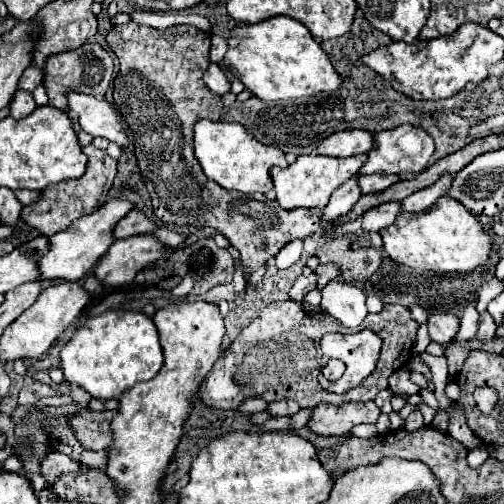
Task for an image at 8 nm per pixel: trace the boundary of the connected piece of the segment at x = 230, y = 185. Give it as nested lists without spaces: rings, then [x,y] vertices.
[[[199,120],[195,124],[195,156],[207,178],[215,180],[227,190],[237,190],[243,194],[269,192],[273,188],[269,170],[271,166],[287,166],[287,160],[279,148],[265,146],[249,136],[249,132],[237,122],[211,122]]]

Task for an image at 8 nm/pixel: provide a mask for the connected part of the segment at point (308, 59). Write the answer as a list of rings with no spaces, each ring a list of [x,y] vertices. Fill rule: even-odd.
[[[287,16],[269,18],[251,26],[239,24],[229,38],[225,64],[233,68],[245,88],[263,102],[295,100],[319,92],[335,92],[343,82],[343,76],[337,74],[329,56],[321,44],[313,40],[311,32],[301,22]]]

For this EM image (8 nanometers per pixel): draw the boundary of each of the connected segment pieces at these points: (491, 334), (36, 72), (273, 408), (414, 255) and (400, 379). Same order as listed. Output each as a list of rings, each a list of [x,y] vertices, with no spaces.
[[[483,312],[481,318],[479,318],[479,330],[477,330],[477,336],[475,336],[479,342],[491,342],[495,338],[495,320],[491,318],[489,312]]]
[[[27,68],[21,78],[19,78],[18,90],[26,90],[32,92],[43,80],[43,72],[39,68]]]
[[[275,400],[267,406],[267,412],[271,416],[293,416],[295,412],[299,412],[299,404],[295,400]]]
[[[441,196],[425,212],[403,213],[399,216],[399,224],[391,224],[379,232],[383,238],[383,248],[391,260],[433,272],[471,272],[487,262],[493,248],[493,238],[457,200]]]
[[[401,368],[389,376],[389,390],[397,394],[417,394],[419,386],[409,380],[409,370]]]

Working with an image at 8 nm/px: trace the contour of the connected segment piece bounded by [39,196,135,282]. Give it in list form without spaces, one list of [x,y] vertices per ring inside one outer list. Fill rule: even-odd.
[[[119,196],[119,198],[113,198],[113,200],[107,200],[99,210],[95,210],[93,214],[89,216],[83,216],[79,220],[75,220],[69,230],[63,230],[63,232],[57,232],[55,236],[49,238],[51,246],[49,246],[49,252],[39,260],[39,270],[41,270],[41,280],[47,280],[47,278],[63,278],[67,282],[75,282],[79,278],[83,278],[99,258],[103,258],[109,250],[109,246],[115,242],[115,236],[113,236],[113,228],[115,224],[127,214],[131,212],[135,206],[131,200]]]

